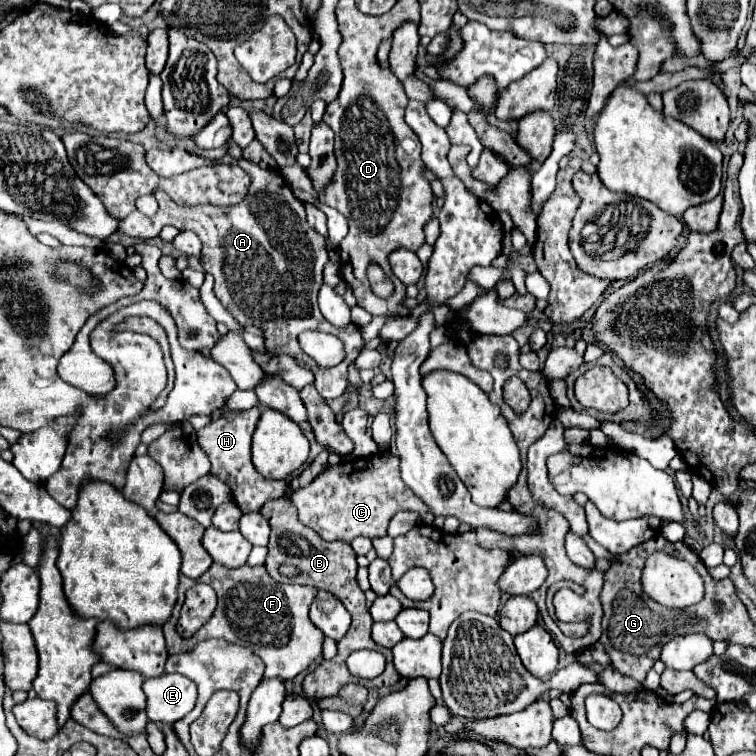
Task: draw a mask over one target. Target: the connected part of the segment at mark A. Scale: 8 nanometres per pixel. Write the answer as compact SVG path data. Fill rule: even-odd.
M230 155L218 159L222 163L234 163L238 167L242 167L246 173L250 173L252 177L252 185L250 185L250 193L248 197L234 205L234 207L214 207L214 205L196 205L196 207L188 207L188 205L178 205L174 203L164 191L156 191L154 197L160 205L158 213L154 217L146 217L142 213L132 213L128 215L124 221L120 221L118 233L128 235L128 237L136 237L136 239L152 239L160 233L160 229L164 225L174 225L180 231L194 231L200 241L202 241L202 265L204 271L212 273L216 283L214 283L214 293L218 299L242 299L242 325L254 325L254 327L262 327L264 329L264 343L266 349L274 351L274 353L286 353L292 355L300 367L306 367L308 371L314 373L316 377L316 389L324 399L334 399L340 397L348 385L348 367L350 363L360 355L364 339L360 335L360 327L354 323L348 323L346 327L334 327L330 321L324 319L324 315L318 309L318 301L316 295L320 291L322 285L322 269L328 261L328 251L326 251L326 239L316 233L308 223L306 223L306 213L302 203L294 197L292 189L286 185L284 177L280 175L280 171L276 169L262 169L256 163L250 163L246 159L234 159ZM308 329L316 329L316 331L326 331L326 333L334 333L344 341L344 349L346 349L346 359L336 365L336 367L320 367L316 365L298 345L298 333L308 331Z

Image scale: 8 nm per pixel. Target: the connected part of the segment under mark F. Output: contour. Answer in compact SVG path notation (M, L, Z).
M212 563L212 567L198 581L204 581L214 587L214 591L218 593L218 607L212 619L204 623L192 637L180 637L180 633L176 631L176 625L178 625L180 609L184 603L184 593L186 589L194 585L194 579L180 575L178 603L172 611L172 617L162 627L168 653L188 651L190 647L194 647L194 641L222 637L230 643L250 647L266 663L264 677L280 677L284 681L306 671L316 661L316 657L322 655L324 635L308 619L308 609L318 589L306 587L306 585L274 583L274 579L270 579L264 565L258 565L258 567L246 565L238 569L226 569L218 563Z

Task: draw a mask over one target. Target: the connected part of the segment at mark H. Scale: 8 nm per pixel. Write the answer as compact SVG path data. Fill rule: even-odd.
M256 405L246 411L232 411L226 417L212 421L210 425L206 425L204 429L198 431L198 443L208 453L210 463L212 463L210 473L214 477L222 479L232 489L232 499L244 513L260 511L260 507L266 501L282 497L288 489L286 481L266 479L254 469L254 463L250 459L250 443L252 443L252 435L254 435L258 419L260 419L260 407Z

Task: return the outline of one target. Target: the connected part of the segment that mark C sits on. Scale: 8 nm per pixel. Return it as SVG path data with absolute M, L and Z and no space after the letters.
M378 451L366 459L348 459L336 467L328 467L308 487L294 491L290 499L298 507L300 521L326 541L342 539L348 543L358 535L368 539L384 537L390 519L398 511L416 511L422 513L424 521L432 521L422 499L402 481L400 461L392 451Z

